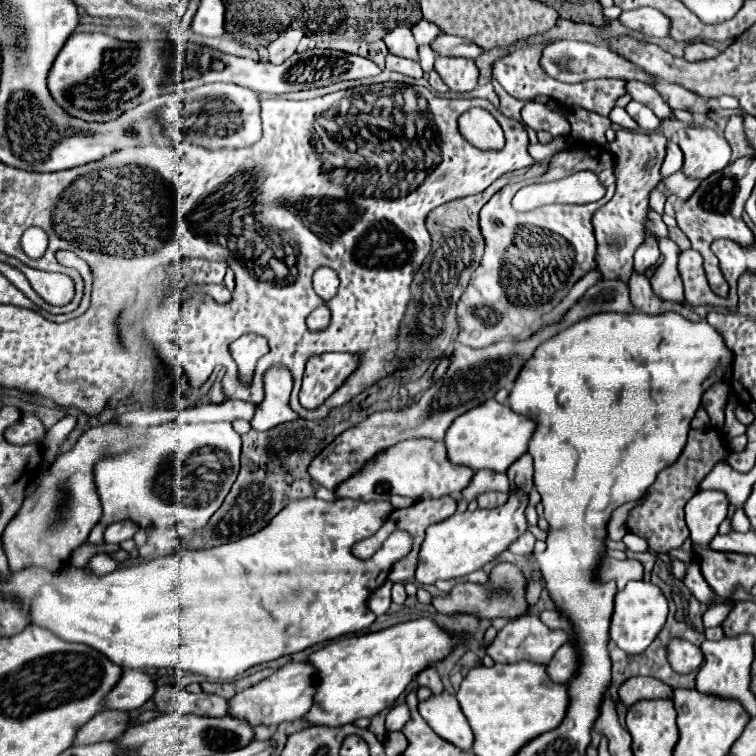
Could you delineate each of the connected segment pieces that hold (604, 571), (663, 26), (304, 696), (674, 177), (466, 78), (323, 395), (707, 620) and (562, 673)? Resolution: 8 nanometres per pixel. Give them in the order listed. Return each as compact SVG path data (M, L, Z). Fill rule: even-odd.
M606 556L602 560L600 566L600 580L616 580L618 590L622 590L626 586L626 582L630 580L642 580L642 564L638 560L614 560L610 556Z
M638 8L638 10L630 10L630 12L622 12L618 20L628 30L636 30L648 38L666 38L668 36L670 22L662 12L658 12L654 8Z
M290 662L278 668L272 676L250 686L250 690L234 694L234 698L228 700L228 714L232 714L232 718L244 718L246 722L250 722L250 726L260 726L260 724L274 726L288 720L298 720L310 710L314 692L316 692L316 682L312 666L308 666L306 662L300 664Z
M678 170L678 172L674 172L674 174L666 176L666 178L662 178L662 184L666 186L666 190L668 190L670 194L676 194L678 198L686 200L686 198L690 198L692 192L698 188L700 180L688 178L682 170Z
M438 56L434 70L440 74L444 84L454 92L470 92L478 84L478 68L468 58Z
M318 354L316 358L308 358L299 392L299 401L304 408L320 406L344 380L354 372L358 364L358 356L354 354Z
M730 600L730 602L722 602L722 604L716 604L716 606L710 606L710 608L704 612L704 616L702 616L704 628L720 626L720 624L724 622L724 618L728 616L728 612L730 612L730 608L732 608L734 604L736 604L736 602Z
M566 642L550 660L548 664L548 676L552 678L552 682L562 682L566 684L574 672L576 672L576 648L572 642Z

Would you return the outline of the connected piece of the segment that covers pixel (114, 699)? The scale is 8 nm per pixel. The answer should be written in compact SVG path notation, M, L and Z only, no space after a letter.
M124 670L120 682L104 698L102 710L136 710L154 694L154 690L154 682L148 674L142 670Z

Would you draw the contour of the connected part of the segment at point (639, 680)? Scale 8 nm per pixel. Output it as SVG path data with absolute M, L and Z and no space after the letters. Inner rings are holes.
M632 676L618 688L618 700L632 706L642 698L672 698L672 688L650 676Z

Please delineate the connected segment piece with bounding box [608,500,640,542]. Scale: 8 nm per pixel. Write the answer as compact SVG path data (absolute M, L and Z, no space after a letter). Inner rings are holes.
M640 500L626 502L626 504L622 504L620 508L614 510L614 514L612 514L610 522L608 522L608 538L610 538L610 540L618 542L618 540L624 538L624 534L628 532L628 530L626 530L626 518L628 518L630 510L632 510L634 506L638 506L638 502L640 502Z

